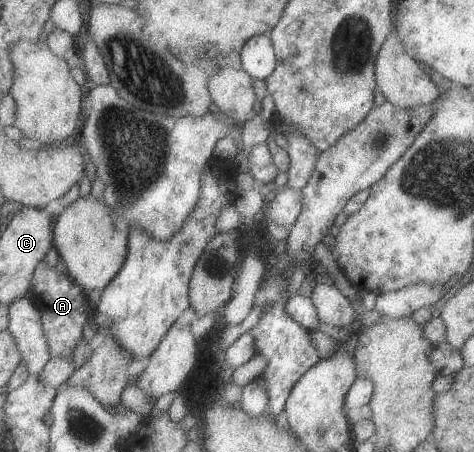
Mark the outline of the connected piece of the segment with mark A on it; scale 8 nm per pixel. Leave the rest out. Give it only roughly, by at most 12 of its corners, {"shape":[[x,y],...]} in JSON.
{"shape":[[44,260],[28,296],[51,358],[72,357],[93,312],[87,294]]}

